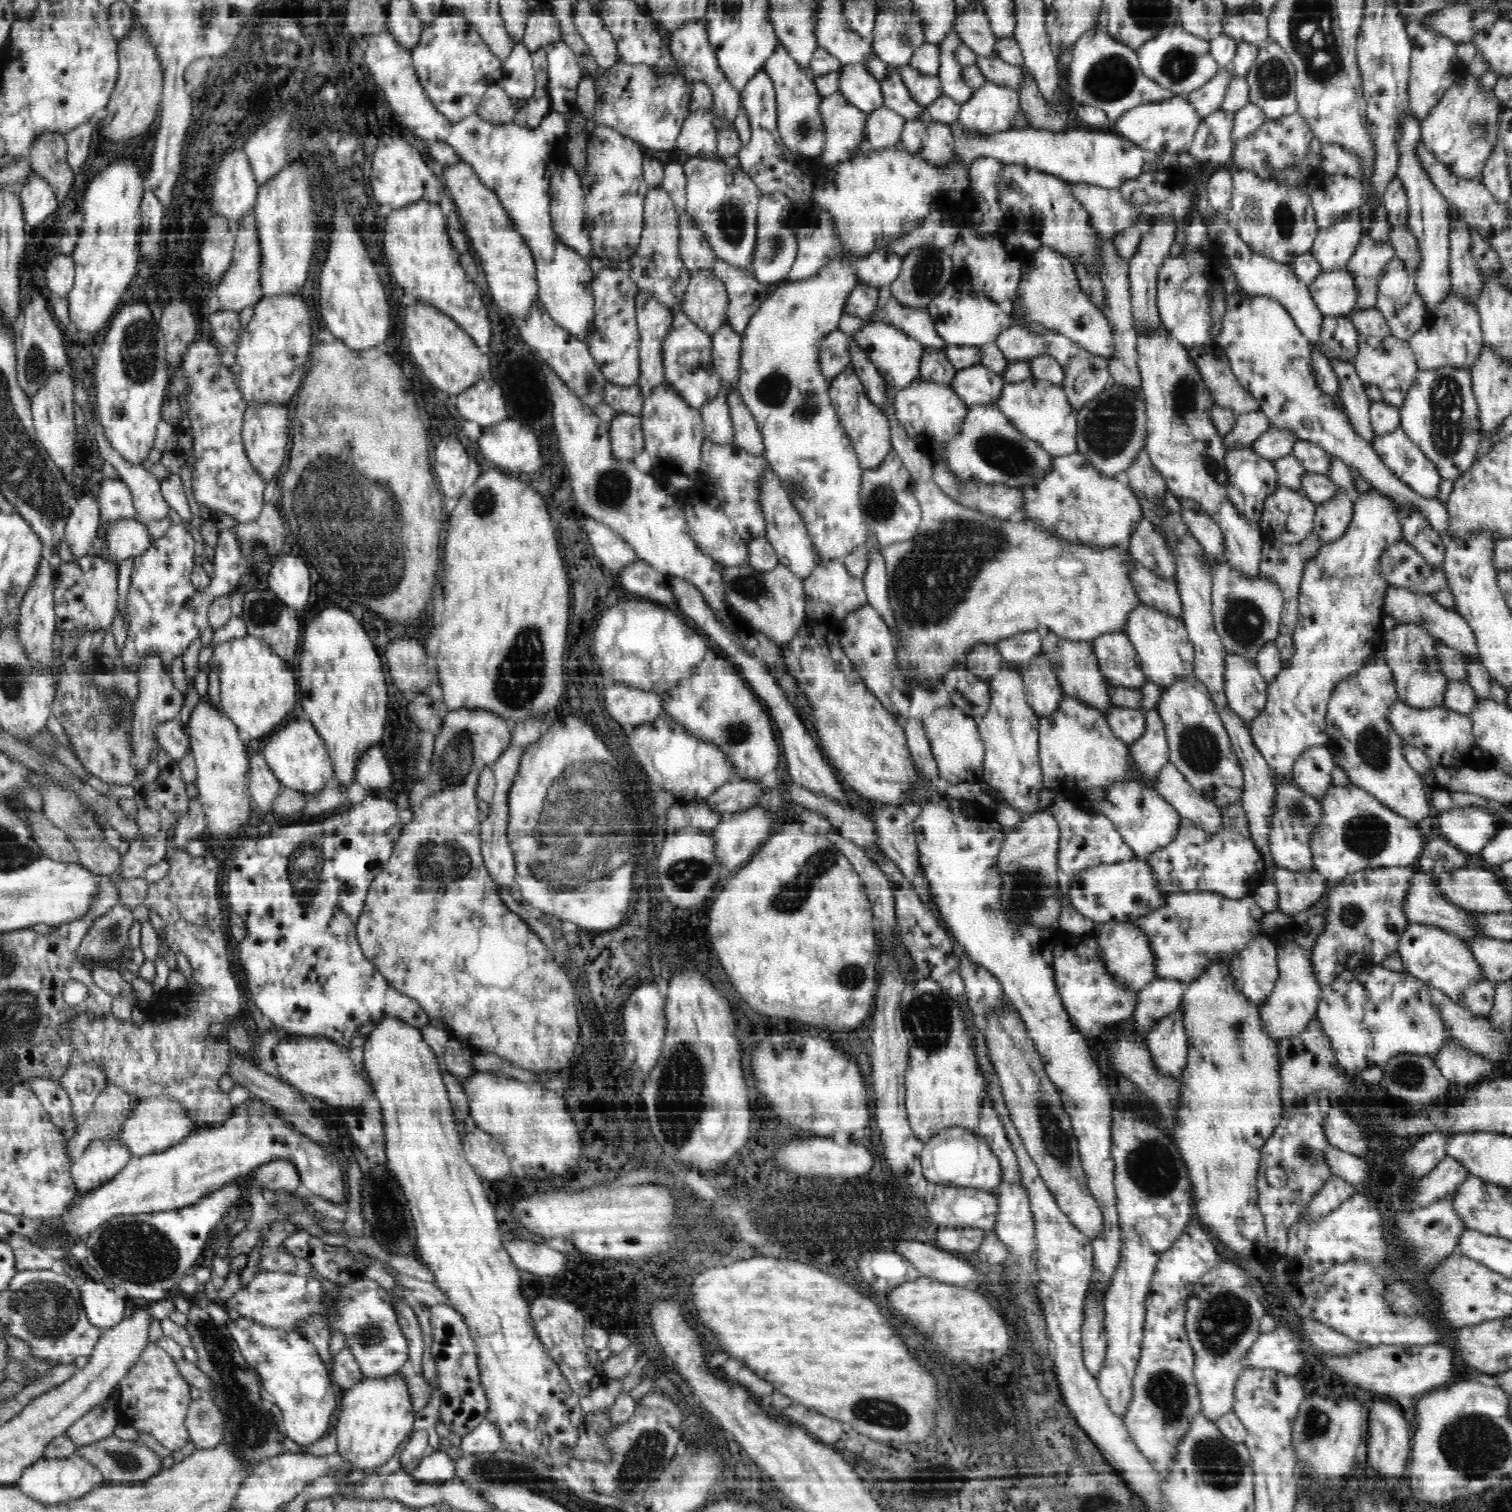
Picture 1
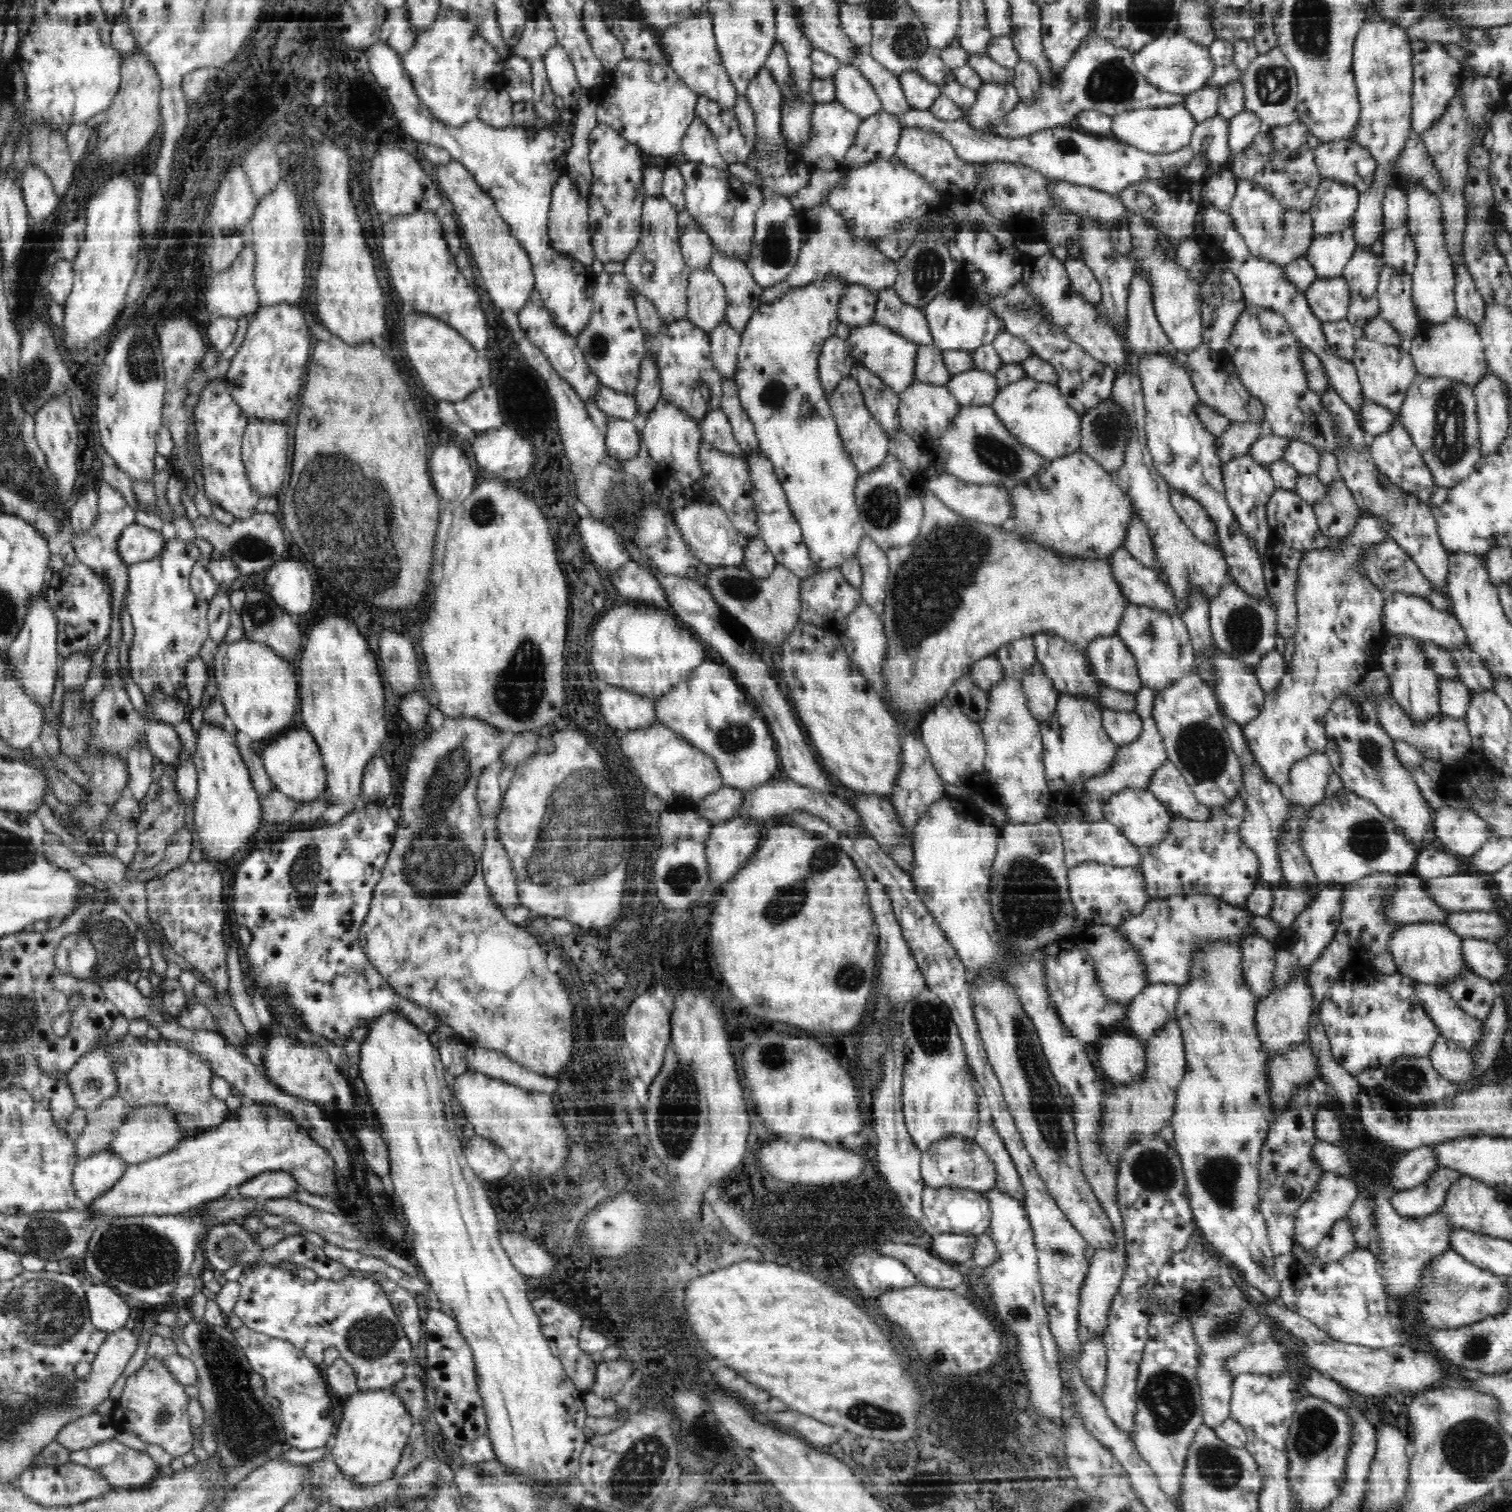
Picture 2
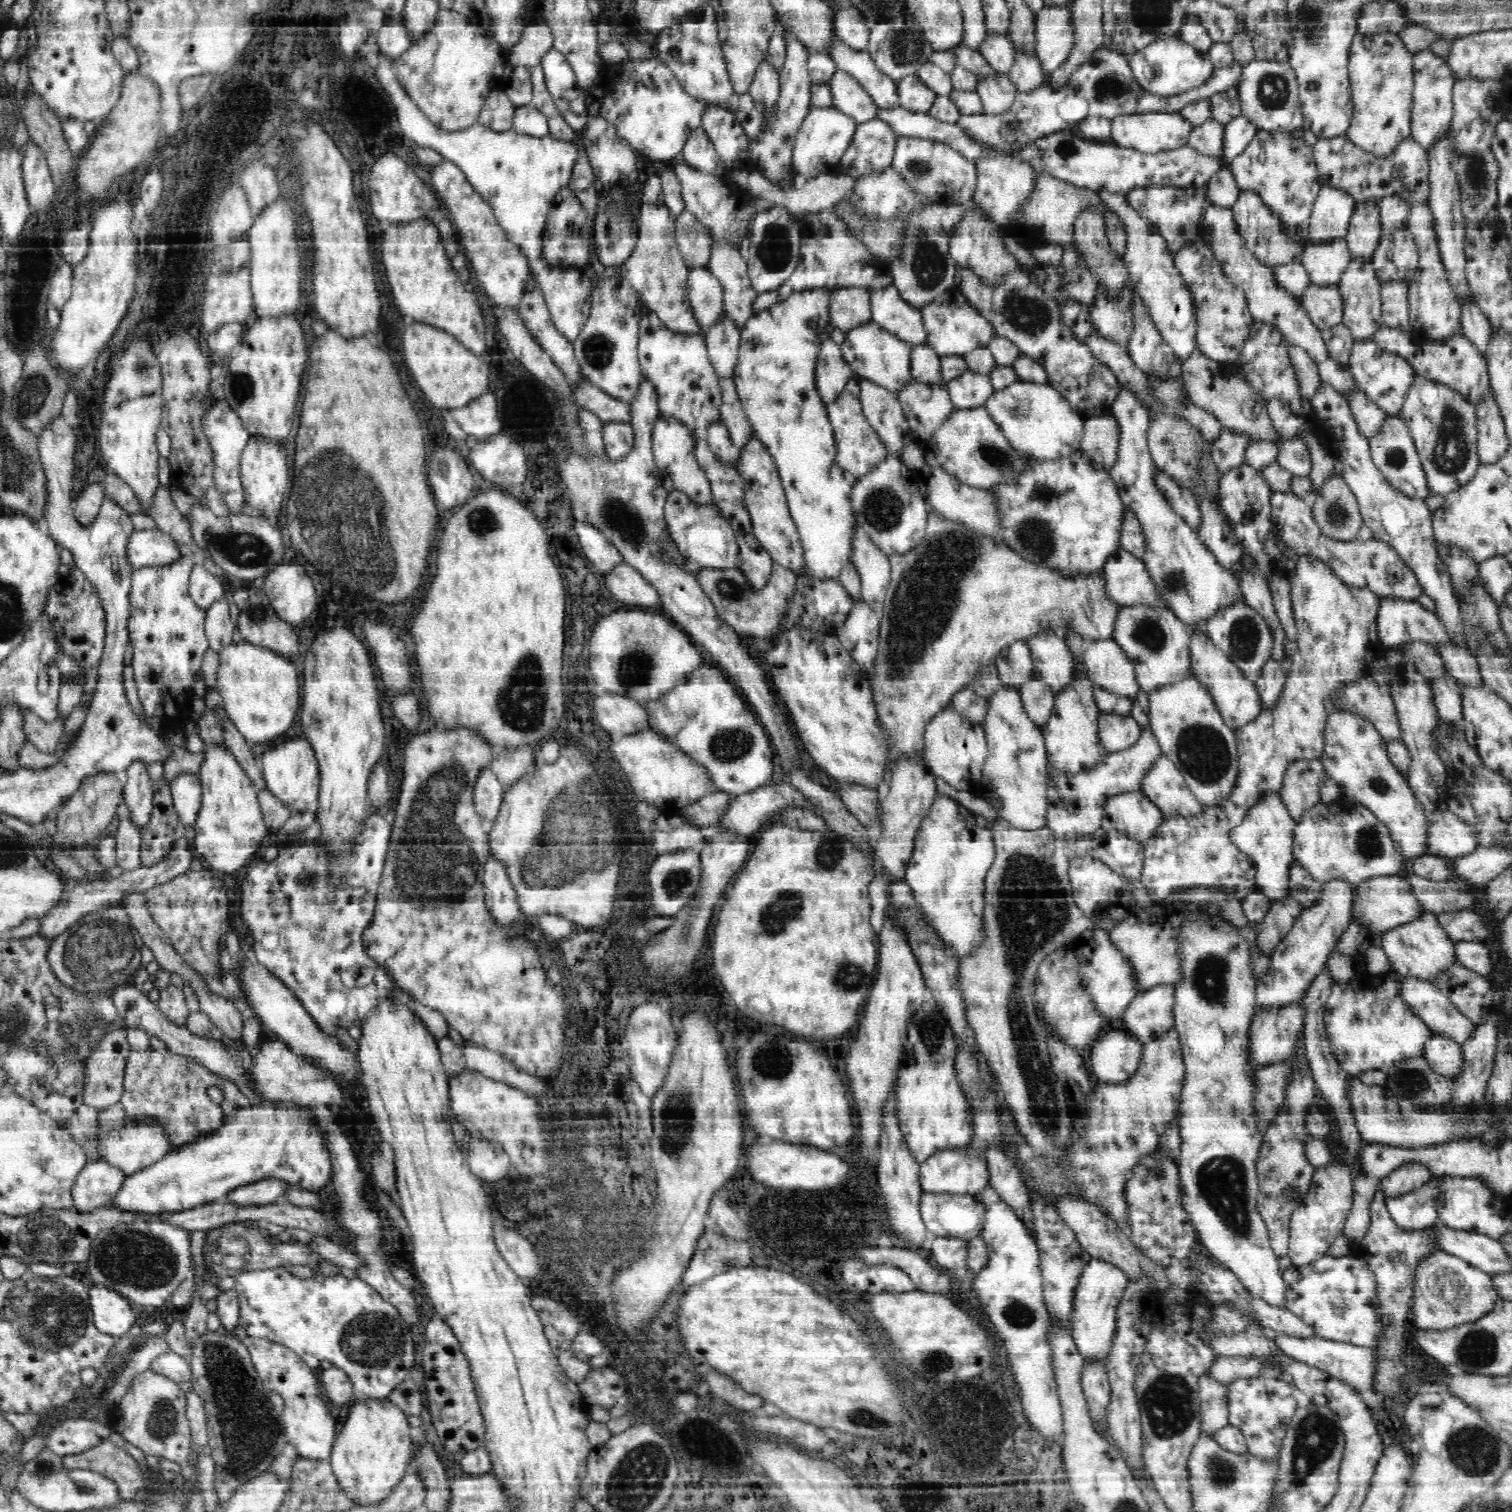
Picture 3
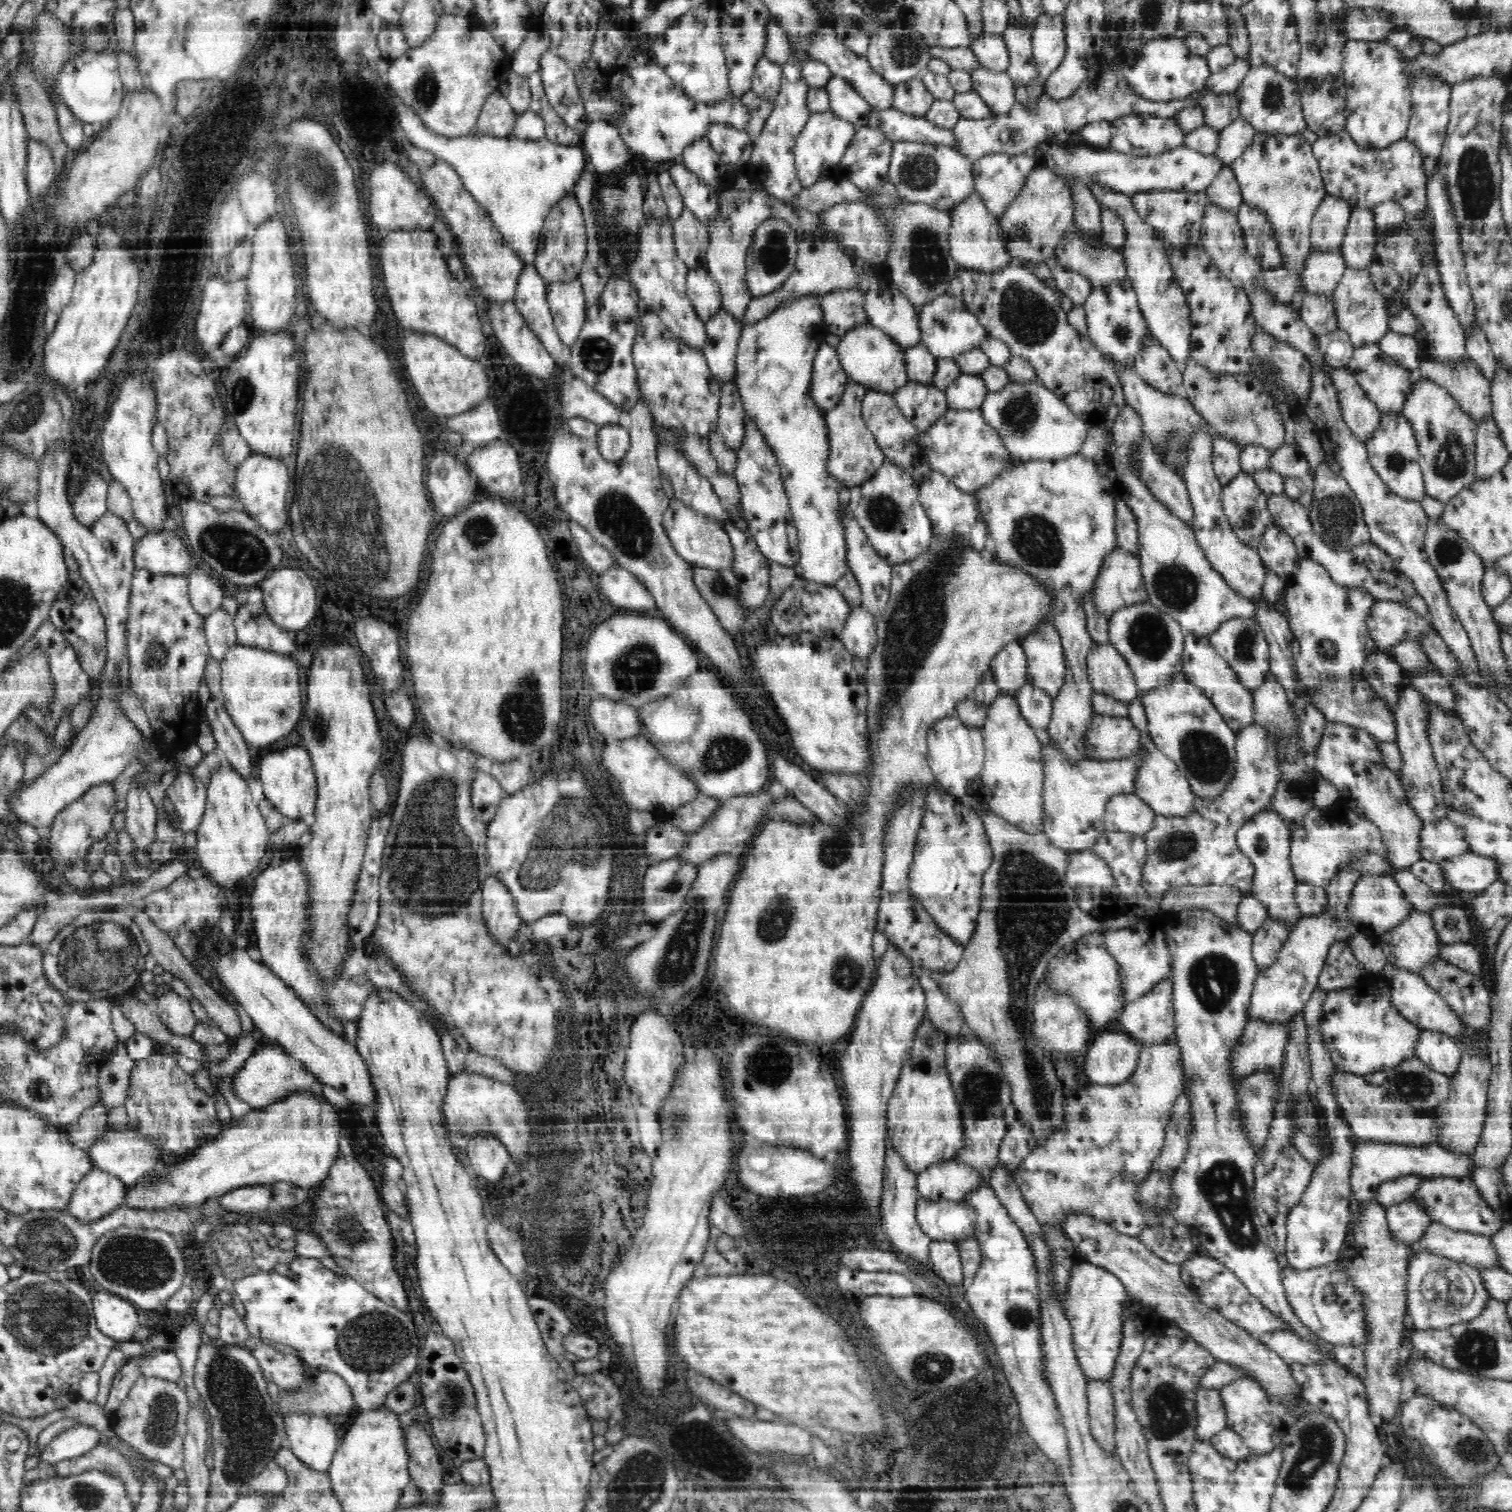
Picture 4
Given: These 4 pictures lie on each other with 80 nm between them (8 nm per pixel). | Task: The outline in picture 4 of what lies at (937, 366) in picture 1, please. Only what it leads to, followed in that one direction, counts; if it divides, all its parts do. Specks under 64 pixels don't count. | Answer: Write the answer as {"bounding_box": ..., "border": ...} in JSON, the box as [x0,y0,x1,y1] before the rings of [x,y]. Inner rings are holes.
{"bounding_box":[903,345,937,385],"border":[[[922,345],[904,348],[903,354],[908,380],[923,385],[931,384],[937,364],[934,355]]]}

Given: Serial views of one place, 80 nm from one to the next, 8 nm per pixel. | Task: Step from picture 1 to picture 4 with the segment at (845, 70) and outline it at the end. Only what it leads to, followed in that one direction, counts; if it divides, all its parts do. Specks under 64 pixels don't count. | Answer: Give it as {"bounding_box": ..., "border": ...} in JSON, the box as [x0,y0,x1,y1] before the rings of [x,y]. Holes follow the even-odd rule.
{"bounding_box":[825,78,873,130],"border":[[[830,78],[825,90],[830,98],[830,110],[839,119],[856,126],[857,130],[867,127],[868,117],[873,111],[870,104],[844,78]]]}

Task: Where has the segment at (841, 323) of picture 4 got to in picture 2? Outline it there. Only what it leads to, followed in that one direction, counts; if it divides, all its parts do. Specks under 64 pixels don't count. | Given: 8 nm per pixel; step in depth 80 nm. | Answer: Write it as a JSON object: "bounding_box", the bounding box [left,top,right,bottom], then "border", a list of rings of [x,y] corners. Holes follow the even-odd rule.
{"bounding_box":[838,284,875,328],"border":[[[850,284],[838,304],[838,322],[852,328],[874,322],[875,294],[875,291],[861,284]]]}

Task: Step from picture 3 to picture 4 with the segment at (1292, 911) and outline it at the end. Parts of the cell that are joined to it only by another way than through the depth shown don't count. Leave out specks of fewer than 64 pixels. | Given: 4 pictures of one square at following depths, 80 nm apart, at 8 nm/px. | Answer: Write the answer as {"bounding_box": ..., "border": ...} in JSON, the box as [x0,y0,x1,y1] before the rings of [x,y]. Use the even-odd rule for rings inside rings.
{"bounding_box":[1252,915,1290,971],"border":[[[1267,915],[1262,926],[1253,932],[1252,956],[1259,971],[1274,964],[1290,933],[1290,927],[1286,926],[1286,923],[1272,919],[1270,915]]]}

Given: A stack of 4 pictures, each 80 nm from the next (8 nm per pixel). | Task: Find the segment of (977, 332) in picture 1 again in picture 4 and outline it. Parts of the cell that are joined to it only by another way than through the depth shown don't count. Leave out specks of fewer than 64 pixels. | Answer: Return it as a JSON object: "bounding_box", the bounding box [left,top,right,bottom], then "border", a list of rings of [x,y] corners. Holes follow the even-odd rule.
{"bounding_box":[918,294,989,359],"border":[[[944,294],[918,309],[918,320],[921,335],[921,345],[934,355],[936,359],[954,358],[967,350],[979,347],[989,338],[988,332],[978,323],[978,319],[966,310],[966,305],[960,298]]]}

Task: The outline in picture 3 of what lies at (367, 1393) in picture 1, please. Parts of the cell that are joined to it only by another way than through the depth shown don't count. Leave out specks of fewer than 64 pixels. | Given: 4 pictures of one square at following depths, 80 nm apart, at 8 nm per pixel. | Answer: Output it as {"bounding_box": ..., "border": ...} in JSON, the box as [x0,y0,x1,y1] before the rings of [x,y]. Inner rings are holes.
{"bounding_box":[329,1397,413,1507],"border":[[[388,1397],[372,1402],[352,1402],[329,1459],[335,1482],[354,1507],[378,1506],[392,1494],[395,1484],[402,1480],[406,1466],[412,1460],[413,1449],[406,1416]]]}

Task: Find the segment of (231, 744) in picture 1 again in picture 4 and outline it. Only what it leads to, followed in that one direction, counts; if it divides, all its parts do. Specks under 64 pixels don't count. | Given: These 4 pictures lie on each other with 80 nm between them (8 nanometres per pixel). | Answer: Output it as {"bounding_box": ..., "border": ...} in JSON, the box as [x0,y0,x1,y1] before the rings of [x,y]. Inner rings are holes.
{"bounding_box":[197,762,269,888],"border":[[[223,762],[210,774],[207,784],[205,811],[197,834],[197,860],[204,874],[218,887],[230,888],[242,882],[260,864],[268,842],[269,828],[256,805],[254,786],[230,764]]]}

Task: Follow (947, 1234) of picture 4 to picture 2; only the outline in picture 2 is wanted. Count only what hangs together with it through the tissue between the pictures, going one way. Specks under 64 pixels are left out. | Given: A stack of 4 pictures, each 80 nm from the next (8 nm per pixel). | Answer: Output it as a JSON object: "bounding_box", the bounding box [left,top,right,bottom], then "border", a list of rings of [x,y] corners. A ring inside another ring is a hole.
{"bounding_box":[922,1186,990,1235],"border":[[[925,1186],[922,1192],[922,1208],[926,1220],[939,1233],[976,1235],[986,1233],[990,1224],[990,1203],[983,1193],[970,1190],[951,1190],[950,1187]]]}

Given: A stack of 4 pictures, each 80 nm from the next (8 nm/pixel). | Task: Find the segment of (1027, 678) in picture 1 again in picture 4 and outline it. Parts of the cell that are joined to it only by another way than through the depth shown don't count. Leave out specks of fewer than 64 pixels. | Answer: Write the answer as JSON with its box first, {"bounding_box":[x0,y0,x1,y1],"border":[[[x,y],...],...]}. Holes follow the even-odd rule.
{"bounding_box":[1013,683,1053,735],"border":[[[1030,683],[1014,692],[1013,696],[1016,697],[1015,702],[1018,703],[1019,710],[1022,711],[1022,718],[1042,735],[1052,718],[1053,698]]]}

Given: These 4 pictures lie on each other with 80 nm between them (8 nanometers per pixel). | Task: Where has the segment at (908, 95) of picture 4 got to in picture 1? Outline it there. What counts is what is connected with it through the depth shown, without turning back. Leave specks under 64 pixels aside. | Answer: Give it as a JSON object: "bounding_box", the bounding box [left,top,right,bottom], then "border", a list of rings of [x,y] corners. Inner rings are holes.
{"bounding_box":[900,65,943,108],"border":[[[909,65],[900,70],[911,99],[920,107],[928,108],[934,100],[943,96],[942,84],[937,76],[924,76]]]}

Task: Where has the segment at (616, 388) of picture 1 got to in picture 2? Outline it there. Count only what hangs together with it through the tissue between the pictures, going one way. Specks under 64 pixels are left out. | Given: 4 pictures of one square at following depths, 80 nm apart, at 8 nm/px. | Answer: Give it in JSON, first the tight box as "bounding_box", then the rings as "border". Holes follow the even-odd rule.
{"bounding_box":[592,385,638,420],"border":[[[604,385],[594,392],[592,400],[611,418],[634,420],[638,414],[638,403],[634,395],[622,394]]]}

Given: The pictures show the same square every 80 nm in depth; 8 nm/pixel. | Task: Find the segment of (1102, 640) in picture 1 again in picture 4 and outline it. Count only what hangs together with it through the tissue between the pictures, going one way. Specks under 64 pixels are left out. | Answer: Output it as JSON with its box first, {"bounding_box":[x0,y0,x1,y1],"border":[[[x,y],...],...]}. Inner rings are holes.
{"bounding_box":[1086,643,1140,704],"border":[[[1094,643],[1086,657],[1086,666],[1094,692],[1128,704],[1140,695],[1130,665],[1112,643]]]}

